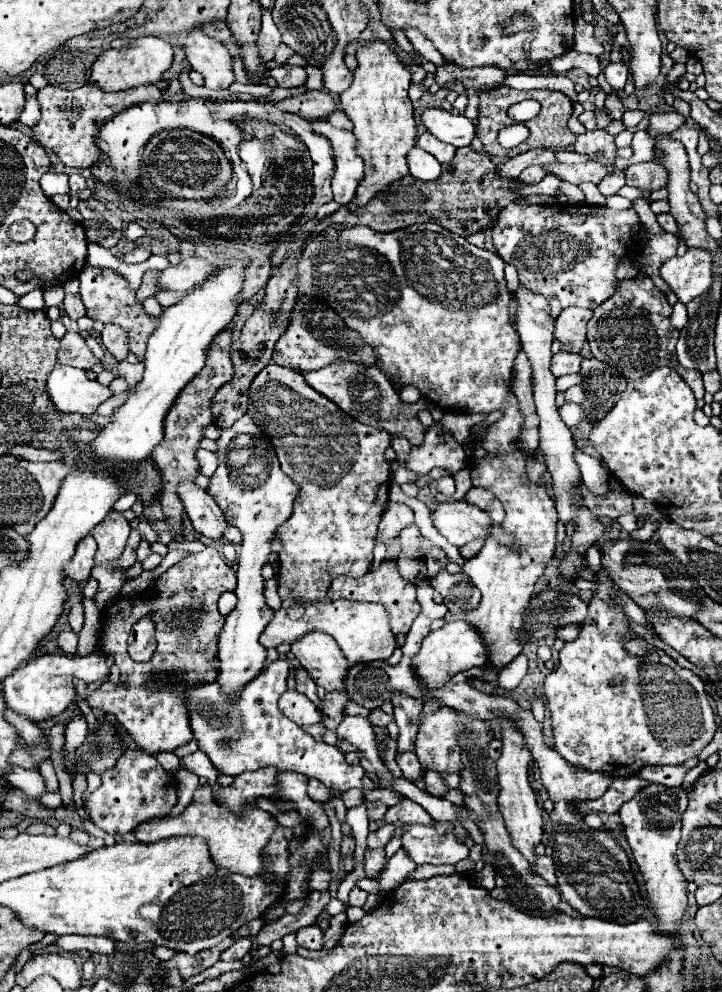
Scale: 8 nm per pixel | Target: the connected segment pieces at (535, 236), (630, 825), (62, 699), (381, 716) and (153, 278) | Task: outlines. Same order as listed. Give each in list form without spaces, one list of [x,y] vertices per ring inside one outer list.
[[[511,203],[499,213],[499,225],[493,227],[493,247],[499,253],[499,257],[517,267],[519,281],[525,289],[539,293],[547,297],[551,307],[551,317],[557,319],[557,315],[565,307],[585,307],[595,309],[601,305],[607,297],[615,293],[615,267],[625,261],[627,257],[635,257],[637,253],[637,241],[633,239],[631,229],[637,225],[637,213],[633,209],[627,211],[613,211],[609,207],[593,207],[593,205],[569,205],[569,203],[557,203],[557,205],[517,205]]]
[[[649,785],[627,801],[621,811],[621,823],[625,821],[625,837],[631,845],[635,863],[643,873],[647,889],[647,905],[659,919],[659,933],[679,933],[679,923],[687,909],[687,879],[677,865],[677,843],[681,839],[681,815],[687,809],[687,795],[679,795],[679,789],[663,785]]]
[[[99,643],[95,645],[93,653],[87,657],[69,657],[69,655],[37,655],[27,665],[15,669],[3,685],[5,685],[5,703],[25,715],[27,719],[39,723],[51,715],[63,713],[77,697],[77,681],[89,683],[105,683],[109,681],[109,667],[105,663],[105,653],[99,653]]]
[[[373,709],[371,715],[369,715],[369,721],[373,727],[387,727],[387,723],[393,719],[393,715],[387,715],[383,713],[381,709]]]
[[[155,269],[145,271],[143,283],[141,283],[141,287],[137,289],[137,297],[139,297],[141,301],[145,301],[147,297],[151,297],[151,295],[155,295],[155,293],[159,291],[159,289],[157,289],[157,277],[159,277],[159,271],[155,271]]]

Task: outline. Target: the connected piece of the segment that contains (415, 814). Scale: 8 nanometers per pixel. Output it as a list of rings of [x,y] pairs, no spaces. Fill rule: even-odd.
[[[403,799],[399,805],[389,807],[389,811],[385,813],[383,819],[387,819],[387,823],[393,823],[393,821],[399,819],[399,821],[403,821],[403,823],[421,823],[421,825],[433,821],[433,819],[429,817],[429,813],[427,813],[421,805],[409,801],[409,799]]]

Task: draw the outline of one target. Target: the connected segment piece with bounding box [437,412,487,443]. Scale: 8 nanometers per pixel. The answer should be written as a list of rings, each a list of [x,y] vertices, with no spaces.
[[[445,412],[437,423],[443,425],[459,443],[463,443],[465,439],[470,437],[471,427],[480,424],[486,416],[480,413],[462,414]]]

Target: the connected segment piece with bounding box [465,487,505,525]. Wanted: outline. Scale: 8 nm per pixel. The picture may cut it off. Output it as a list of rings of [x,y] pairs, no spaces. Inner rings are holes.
[[[473,487],[473,489],[469,489],[469,491],[467,491],[465,499],[467,499],[467,503],[477,505],[479,509],[487,511],[487,513],[489,513],[489,517],[491,517],[497,525],[503,521],[503,517],[505,517],[503,505],[501,505],[501,501],[499,501],[493,493],[489,493],[487,489],[477,489],[477,487]]]

